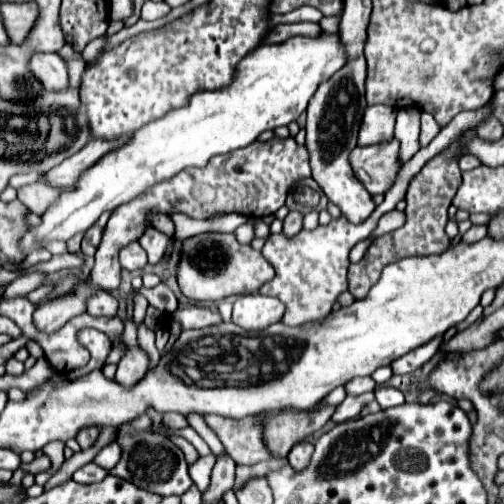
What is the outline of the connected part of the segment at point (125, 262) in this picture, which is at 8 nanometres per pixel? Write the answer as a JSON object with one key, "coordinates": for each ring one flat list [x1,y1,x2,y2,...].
{"coordinates":[[128,243,120,249,120,265,124,269,142,269,146,263,146,251,140,247,140,243]]}

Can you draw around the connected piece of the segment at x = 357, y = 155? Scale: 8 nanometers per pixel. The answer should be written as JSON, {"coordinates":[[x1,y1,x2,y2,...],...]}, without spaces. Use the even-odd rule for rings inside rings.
{"coordinates":[[392,139,390,143,356,147,350,153,350,165,354,169,356,179,372,193,386,193,400,169,398,161,400,143]]}

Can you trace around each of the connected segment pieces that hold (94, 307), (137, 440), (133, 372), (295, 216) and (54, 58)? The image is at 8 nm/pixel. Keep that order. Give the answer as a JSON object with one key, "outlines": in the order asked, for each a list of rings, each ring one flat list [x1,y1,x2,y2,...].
{"outlines":[[[96,293,88,301,88,313,94,317,114,317,118,311,118,301,108,293]],[[130,423,128,427,120,429,118,443,122,445,122,459,114,469,110,469,112,475,126,479,136,487,144,491,152,491,160,497,168,497,168,495,180,497,192,487,192,479,188,475,188,465,184,463,184,455,180,455,180,449,174,443,168,443,166,435,150,433,148,427,136,427,136,423]],[[136,345,136,347,132,347,132,349,124,355,124,359,118,363,118,371,116,371,116,377,114,377,114,379,116,379,120,385,132,387,132,383,138,383,138,381,146,375,148,365,150,365,148,353,146,353,140,345]],[[298,211,288,213,288,217,284,219,282,233,284,233,286,237,294,237,294,235,298,235,298,233,300,233,300,229,302,229,302,215,300,215]],[[38,53,28,61,28,69,48,91,60,91,68,87,68,69,58,53]]]}

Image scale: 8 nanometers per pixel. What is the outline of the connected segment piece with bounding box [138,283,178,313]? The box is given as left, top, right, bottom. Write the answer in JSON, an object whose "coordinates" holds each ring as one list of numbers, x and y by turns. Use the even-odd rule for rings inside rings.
{"coordinates":[[160,283,160,285,152,287,152,289,144,289,144,287,142,287,138,293,144,295,144,297,148,299,148,303,150,303,152,307,160,309,162,313,174,313,174,311,178,309,178,301,176,301,174,293,172,293,164,283]]}

